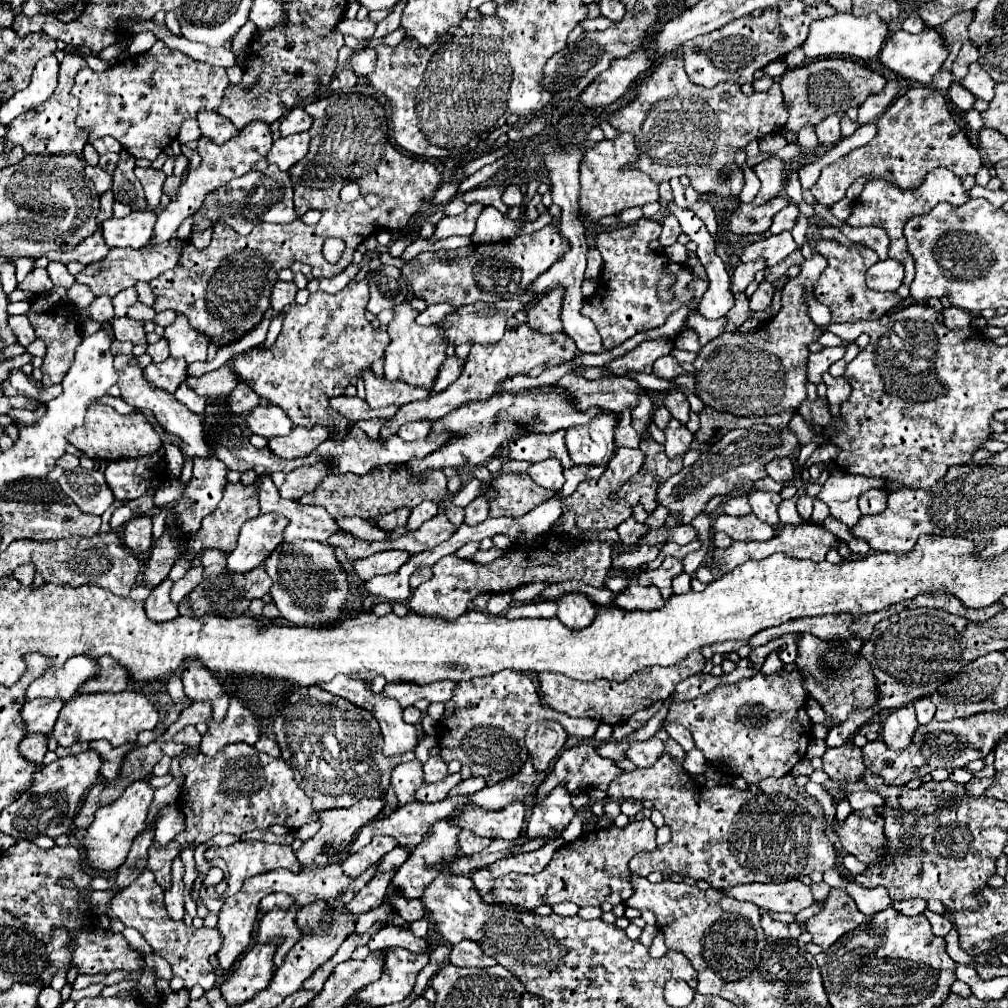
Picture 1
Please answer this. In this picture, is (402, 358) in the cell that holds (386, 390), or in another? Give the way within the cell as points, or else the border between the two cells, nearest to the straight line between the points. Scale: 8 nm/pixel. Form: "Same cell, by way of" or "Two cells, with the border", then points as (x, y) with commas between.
Two cells, with the border (383, 378), (387, 381), (400, 381), (408, 383), (412, 386), (424, 387), (425, 389), (427, 389), (428, 394), (430, 394)

